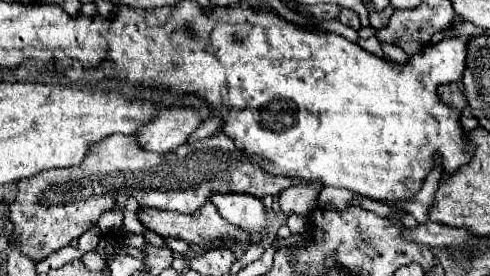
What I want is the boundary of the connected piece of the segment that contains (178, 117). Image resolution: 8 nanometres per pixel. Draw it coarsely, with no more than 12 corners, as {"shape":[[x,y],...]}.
{"shape":[[169,107],[137,131],[141,147],[175,151],[201,125],[195,107]]}

